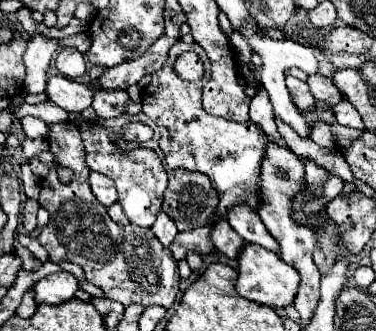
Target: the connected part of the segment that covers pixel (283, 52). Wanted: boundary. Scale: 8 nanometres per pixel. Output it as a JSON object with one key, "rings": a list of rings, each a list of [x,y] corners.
{"rings":[[[249,19],[247,25],[243,25],[243,29],[239,31],[241,37],[245,37],[247,45],[251,47],[253,53],[257,53],[261,59],[263,59],[263,67],[261,67],[261,85],[267,89],[267,93],[271,103],[273,103],[273,109],[275,109],[275,115],[281,117],[285,123],[289,123],[301,137],[307,137],[307,125],[305,125],[305,119],[303,115],[299,113],[299,109],[293,105],[291,97],[289,97],[289,91],[285,87],[285,70],[296,67],[308,73],[308,75],[318,73],[319,65],[314,55],[315,51],[307,45],[301,45],[293,39],[273,39],[269,35],[265,35],[265,25],[261,25],[257,19]]]}

